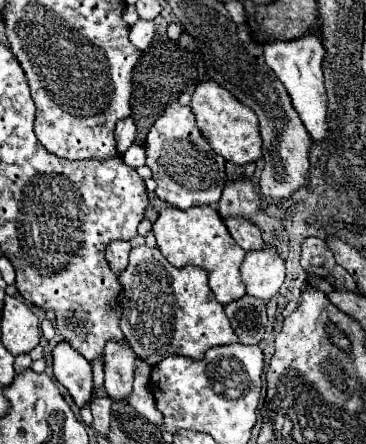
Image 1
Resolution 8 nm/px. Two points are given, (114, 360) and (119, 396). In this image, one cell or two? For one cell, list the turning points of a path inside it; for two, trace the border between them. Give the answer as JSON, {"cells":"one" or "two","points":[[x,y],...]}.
{"cells":"one","points":[[112,384]]}

